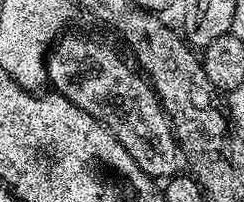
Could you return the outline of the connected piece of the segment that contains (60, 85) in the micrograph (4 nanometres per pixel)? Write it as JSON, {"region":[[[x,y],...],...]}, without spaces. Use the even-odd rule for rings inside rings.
{"region":[[[70,34],[60,37],[47,56],[47,79],[54,93],[65,96],[97,119],[122,144],[125,152],[137,160],[141,172],[156,180],[174,178],[185,159],[171,129],[171,120],[150,81],[101,39]]]}

